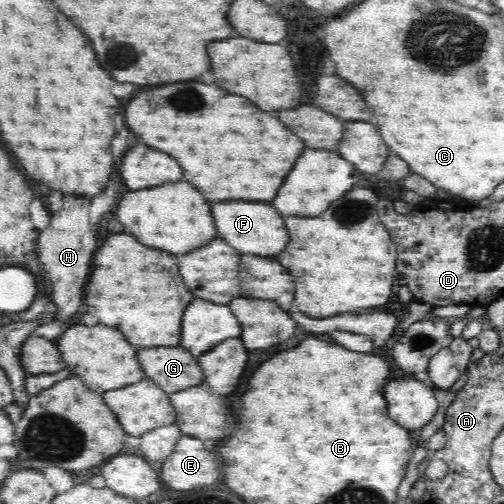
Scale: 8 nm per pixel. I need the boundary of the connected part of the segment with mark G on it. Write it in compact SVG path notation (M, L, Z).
M180 345L140 348L140 350L136 350L135 358L137 358L139 368L142 369L146 378L154 381L168 395L203 382L203 372L199 368L195 356L192 356Z

